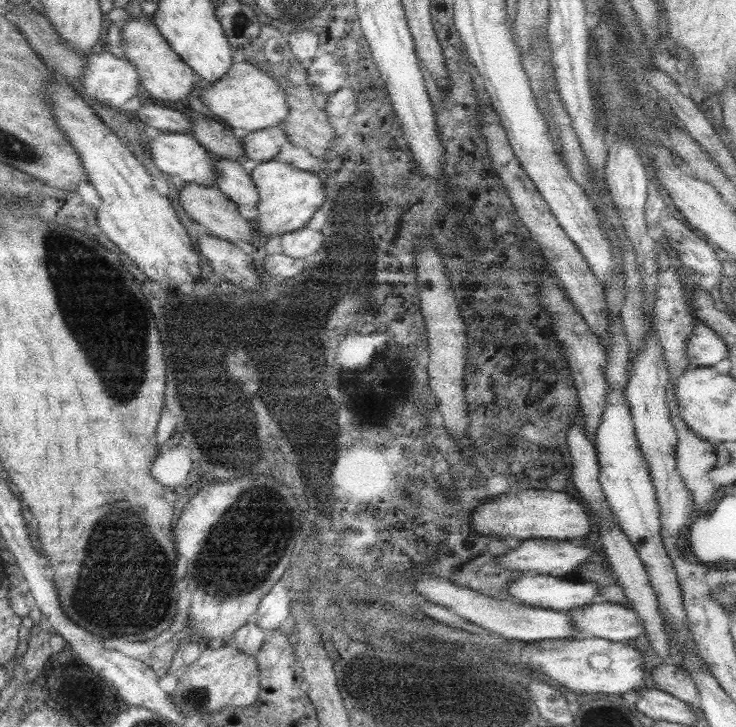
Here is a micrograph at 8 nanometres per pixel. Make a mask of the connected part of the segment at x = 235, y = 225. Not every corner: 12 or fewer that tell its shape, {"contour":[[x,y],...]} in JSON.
{"contour":[[216,186],[177,191],[182,217],[230,244],[256,245],[251,222]]}

